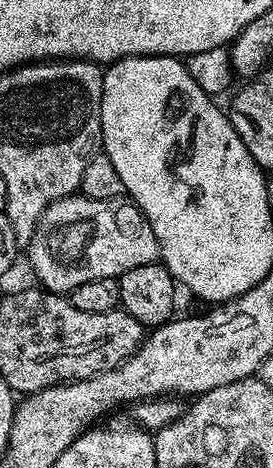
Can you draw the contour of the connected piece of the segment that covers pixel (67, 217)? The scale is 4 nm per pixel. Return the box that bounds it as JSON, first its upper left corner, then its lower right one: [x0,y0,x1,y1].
[28,193,160,293]

